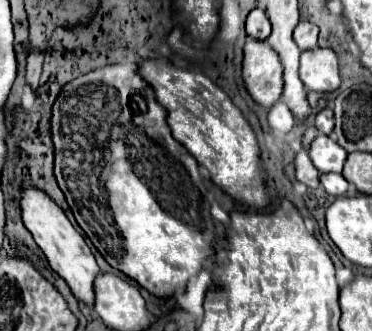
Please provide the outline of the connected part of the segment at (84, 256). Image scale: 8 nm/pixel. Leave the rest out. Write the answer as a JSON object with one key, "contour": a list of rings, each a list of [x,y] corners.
{"contour":[[[27,188],[25,190],[21,208],[23,208],[23,224],[33,234],[37,246],[47,256],[49,266],[67,282],[67,286],[71,288],[73,296],[79,302],[83,302],[87,308],[93,310],[93,306],[95,306],[95,288],[93,288],[93,282],[95,282],[95,278],[99,276],[101,270],[99,270],[99,266],[95,262],[95,256],[89,250],[85,238],[73,228],[73,224],[65,216],[65,212],[45,192],[41,192],[37,188]]]}

